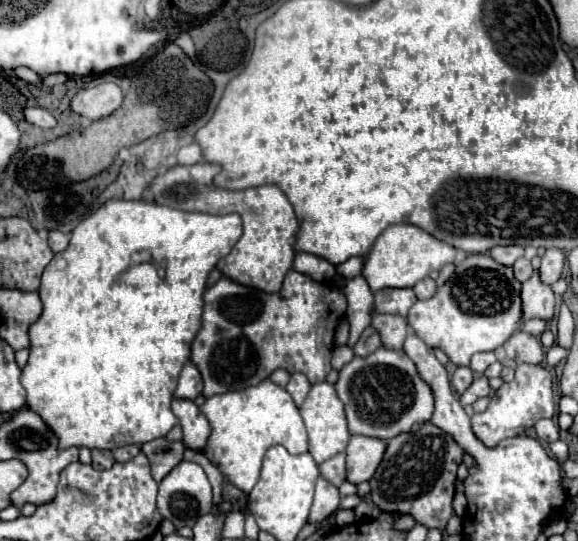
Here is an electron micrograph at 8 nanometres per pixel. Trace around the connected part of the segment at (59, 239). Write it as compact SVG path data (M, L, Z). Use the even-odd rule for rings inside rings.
M51 231L49 233L49 247L51 247L53 253L63 251L67 245L69 245L69 235L67 233L61 233L61 231Z

